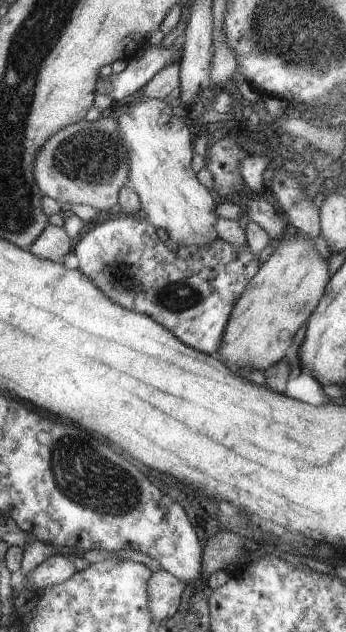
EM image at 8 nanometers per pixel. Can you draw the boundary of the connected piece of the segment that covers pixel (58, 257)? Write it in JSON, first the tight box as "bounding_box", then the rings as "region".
{"bounding_box":[29,223,74,263],"region":[[[49,223],[49,226],[37,237],[29,250],[37,258],[63,263],[64,256],[73,252],[74,246],[74,240],[65,232],[64,227]]]}

